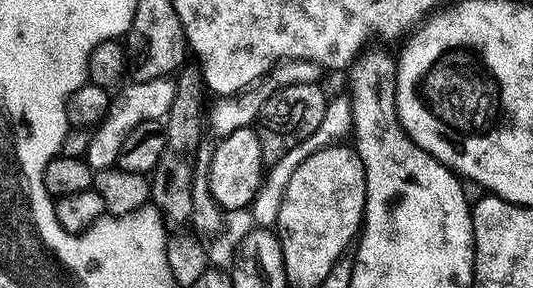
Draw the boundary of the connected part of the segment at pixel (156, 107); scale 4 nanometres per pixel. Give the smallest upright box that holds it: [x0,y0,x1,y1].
[85,77,176,172]

